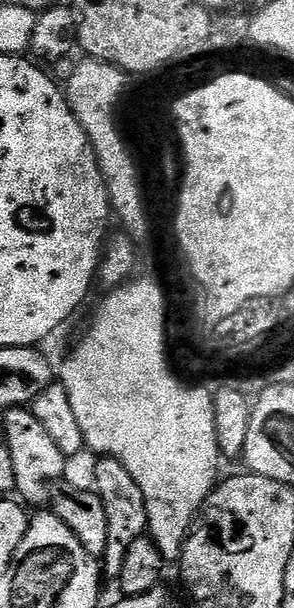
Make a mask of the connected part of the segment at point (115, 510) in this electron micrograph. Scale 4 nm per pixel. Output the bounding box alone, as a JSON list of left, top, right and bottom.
[92,457,150,581]

